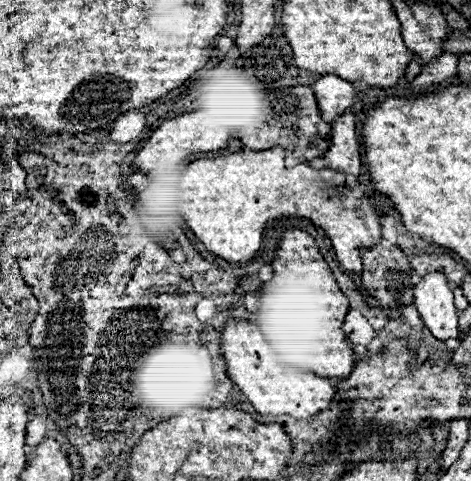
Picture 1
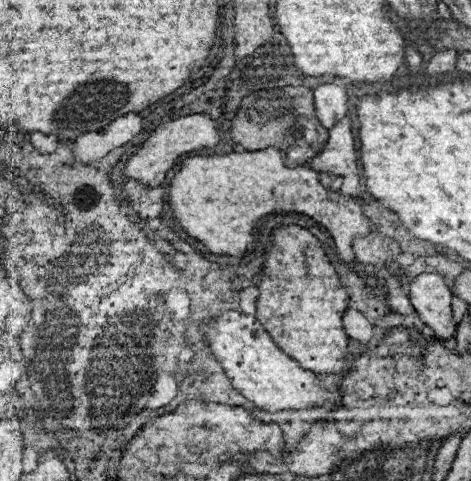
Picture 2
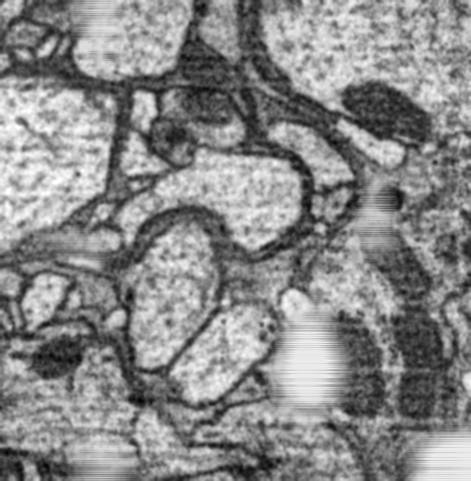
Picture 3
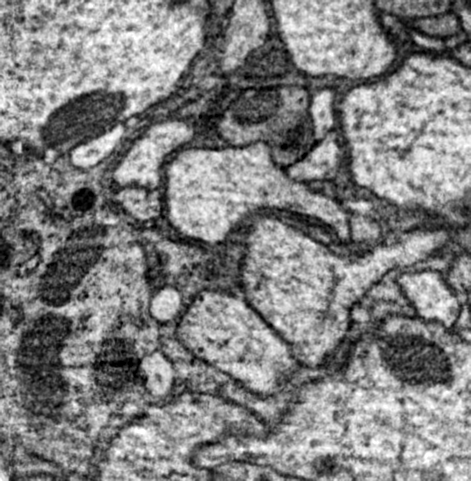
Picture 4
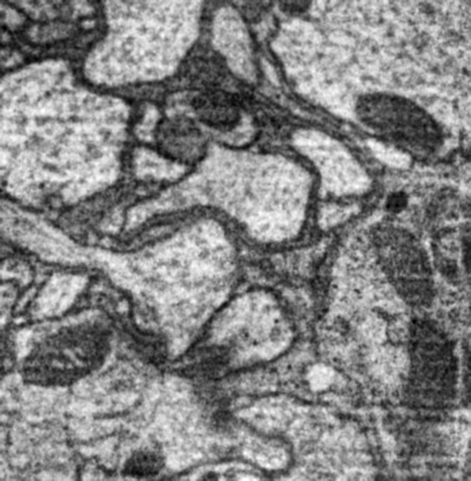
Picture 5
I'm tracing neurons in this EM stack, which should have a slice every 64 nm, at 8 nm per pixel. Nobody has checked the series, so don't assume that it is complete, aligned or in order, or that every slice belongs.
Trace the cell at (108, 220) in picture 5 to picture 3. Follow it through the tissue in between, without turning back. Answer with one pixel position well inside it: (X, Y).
(104, 239)

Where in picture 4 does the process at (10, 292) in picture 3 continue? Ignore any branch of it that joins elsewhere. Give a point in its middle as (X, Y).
(469, 270)

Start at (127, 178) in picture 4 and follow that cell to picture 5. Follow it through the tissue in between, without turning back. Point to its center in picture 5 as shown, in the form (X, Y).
(341, 176)

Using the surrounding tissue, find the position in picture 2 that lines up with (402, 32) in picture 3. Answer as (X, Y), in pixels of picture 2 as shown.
(68, 32)

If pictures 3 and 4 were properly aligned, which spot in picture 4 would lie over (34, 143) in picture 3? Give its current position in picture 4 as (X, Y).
(430, 132)

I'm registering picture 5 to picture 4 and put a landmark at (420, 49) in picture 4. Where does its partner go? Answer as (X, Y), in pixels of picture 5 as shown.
(49, 56)

